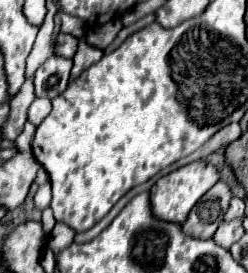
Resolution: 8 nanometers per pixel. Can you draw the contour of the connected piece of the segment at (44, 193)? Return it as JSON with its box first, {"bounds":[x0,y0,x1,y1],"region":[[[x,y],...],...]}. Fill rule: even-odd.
{"bounds":[34,184,52,210],"region":[[[44,184],[38,188],[36,196],[34,196],[34,206],[38,210],[44,210],[50,206],[50,200],[52,200],[52,192],[50,192],[50,184]]]}

